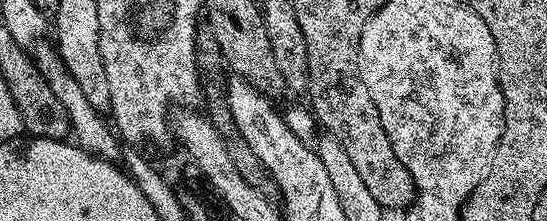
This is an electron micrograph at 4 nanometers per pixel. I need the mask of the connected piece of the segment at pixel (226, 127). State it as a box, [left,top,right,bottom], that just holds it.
[196,25,280,203]

